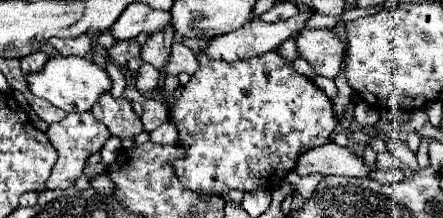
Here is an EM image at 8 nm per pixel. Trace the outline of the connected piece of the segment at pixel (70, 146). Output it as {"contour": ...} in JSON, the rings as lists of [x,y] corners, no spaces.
{"contour":[[[77,112],[77,114],[67,114],[57,124],[51,124],[49,130],[47,130],[47,136],[49,136],[51,144],[57,148],[59,160],[53,166],[53,172],[51,172],[49,180],[45,182],[45,188],[47,190],[55,190],[55,188],[65,190],[65,188],[71,188],[73,186],[73,180],[81,176],[81,170],[85,166],[85,160],[93,152],[99,152],[101,150],[101,146],[111,138],[111,132],[109,132],[109,128],[105,128],[105,124],[101,124],[99,120],[95,120],[91,112]]]}

